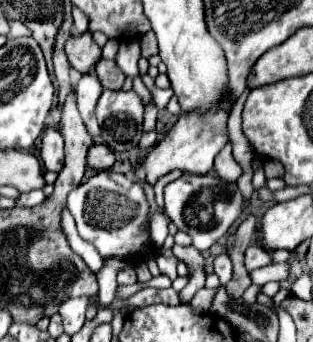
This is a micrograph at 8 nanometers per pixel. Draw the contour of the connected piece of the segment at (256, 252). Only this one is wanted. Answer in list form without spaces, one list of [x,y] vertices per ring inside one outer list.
[[[250,245],[244,253],[244,265],[248,271],[254,271],[256,267],[264,267],[264,265],[270,265],[272,259],[266,255],[266,251],[262,251],[260,247],[256,245]]]

